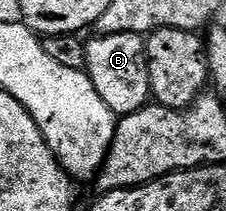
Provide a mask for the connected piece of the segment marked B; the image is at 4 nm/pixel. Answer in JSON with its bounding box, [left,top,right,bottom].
[84,32,151,118]

